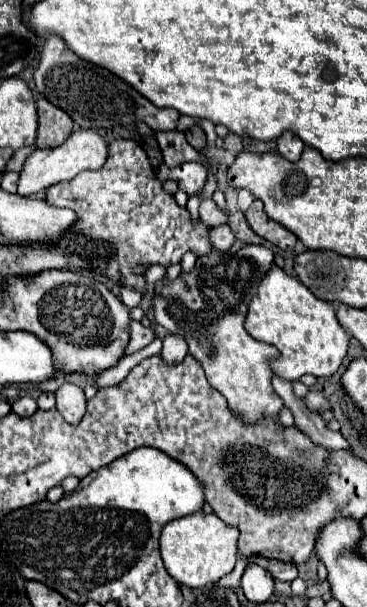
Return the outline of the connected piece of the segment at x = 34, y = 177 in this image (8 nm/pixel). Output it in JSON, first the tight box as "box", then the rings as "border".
{"box":[17,129,107,197],"border":[[[75,129],[63,145],[59,145],[55,149],[35,149],[27,157],[23,171],[19,175],[19,191],[17,193],[23,197],[29,197],[29,195],[35,195],[39,191],[45,191],[47,187],[51,187],[55,183],[69,181],[85,169],[101,169],[105,163],[105,157],[107,157],[107,143],[97,135],[97,131]]]}

